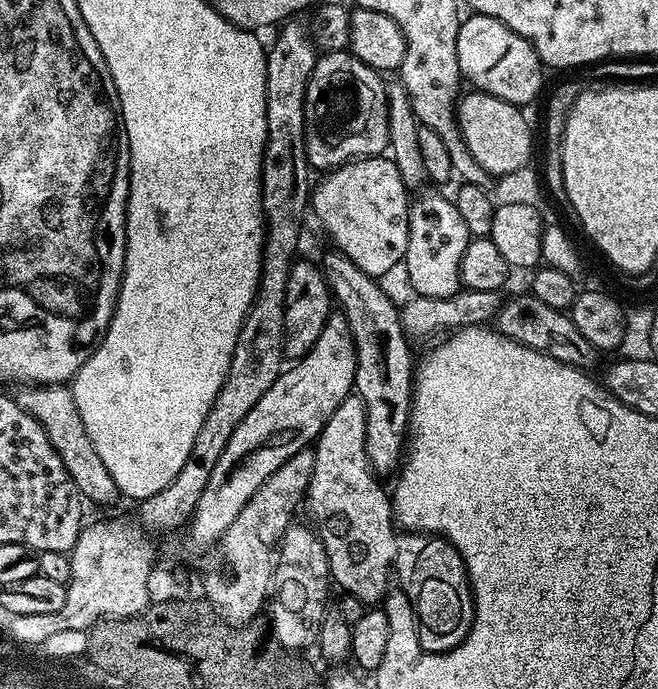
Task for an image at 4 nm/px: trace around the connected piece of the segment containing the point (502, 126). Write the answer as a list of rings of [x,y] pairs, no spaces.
[[[472,90],[469,93],[459,101],[458,119],[470,154],[496,178],[525,167],[532,156],[533,129],[522,118],[519,107],[485,92]]]

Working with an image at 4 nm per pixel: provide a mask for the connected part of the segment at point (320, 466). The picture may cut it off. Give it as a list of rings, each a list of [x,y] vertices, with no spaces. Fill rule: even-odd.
[[[351,395],[344,399],[338,406],[338,410],[334,410],[334,414],[330,414],[330,422],[326,422],[326,426],[316,437],[314,441],[313,472],[309,480],[308,491],[306,495],[306,506],[308,504],[308,512],[312,515],[311,527],[314,529],[317,538],[325,548],[325,557],[328,559],[328,571],[331,579],[340,587],[340,590],[349,592],[364,601],[365,605],[372,606],[377,602],[383,601],[386,593],[389,591],[388,571],[392,568],[392,559],[396,556],[396,536],[392,533],[394,529],[394,513],[392,510],[392,502],[388,494],[384,494],[380,490],[380,483],[375,477],[371,468],[368,466],[366,458],[366,406],[362,402],[362,398],[358,395]]]

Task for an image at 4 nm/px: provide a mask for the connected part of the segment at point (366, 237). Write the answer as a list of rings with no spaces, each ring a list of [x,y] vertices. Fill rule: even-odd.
[[[383,155],[365,156],[341,164],[325,176],[328,177],[311,193],[311,211],[316,211],[335,251],[366,275],[381,278],[407,254],[410,192],[399,176],[398,166]]]

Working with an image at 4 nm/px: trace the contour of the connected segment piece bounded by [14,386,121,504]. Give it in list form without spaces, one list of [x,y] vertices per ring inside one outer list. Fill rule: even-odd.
[[[28,386],[17,391],[14,399],[22,406],[22,410],[30,413],[46,430],[48,441],[54,446],[58,458],[70,474],[74,486],[78,486],[81,497],[85,501],[93,500],[96,504],[112,504],[121,499],[114,478],[110,478],[110,470],[106,470],[102,458],[98,458],[98,450],[94,450],[94,442],[90,442],[90,434],[86,434],[86,426],[82,426],[82,414],[78,414],[78,406],[72,397],[72,389],[68,386]]]

